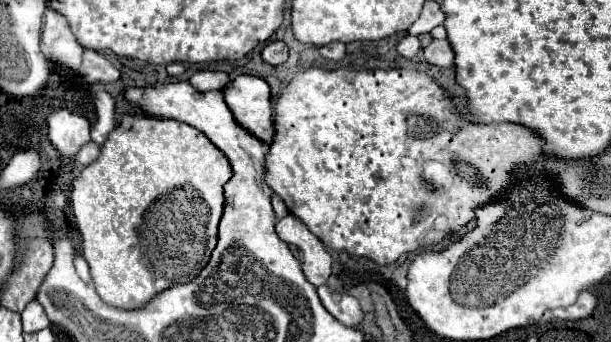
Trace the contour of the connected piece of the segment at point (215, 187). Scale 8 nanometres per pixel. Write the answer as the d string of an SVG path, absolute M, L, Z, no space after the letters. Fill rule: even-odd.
M125 115L119 121L117 131L113 131L113 135L109 135L109 139L101 145L101 155L91 165L87 165L79 173L79 177L73 181L73 193L71 193L77 229L83 239L83 243L81 243L83 257L89 263L91 277L93 277L99 297L113 307L135 309L172 285L189 283L191 279L195 279L199 275L199 271L207 265L207 261L217 245L217 227L219 227L219 219L223 215L223 203L225 203L223 185L231 179L231 175L233 175L233 171L231 171L225 155L221 155L221 151L217 151L217 147L213 147L213 143L209 143L209 139L205 139L205 135L201 135L201 131L197 131L195 127L189 127L187 123L179 123L173 119L157 119L157 117L149 117L149 115Z

